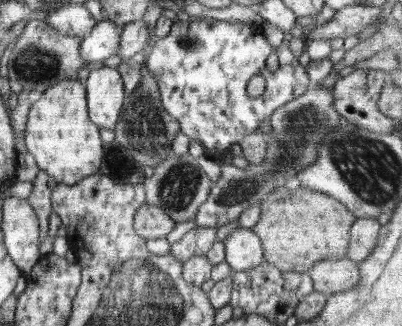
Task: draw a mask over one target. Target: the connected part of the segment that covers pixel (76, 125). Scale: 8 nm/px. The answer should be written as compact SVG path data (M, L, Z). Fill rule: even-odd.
M76 78L62 79L53 87L36 96L26 123L25 144L29 155L42 171L54 177L57 183L76 185L81 179L96 174L102 163L102 139L99 127L89 117L85 84Z

